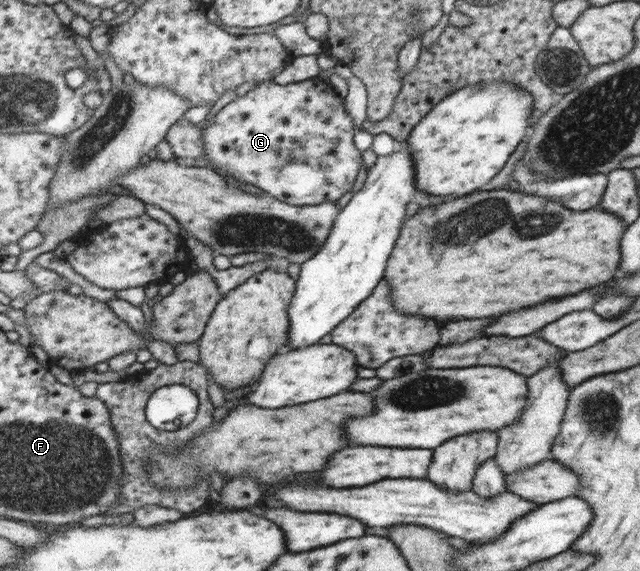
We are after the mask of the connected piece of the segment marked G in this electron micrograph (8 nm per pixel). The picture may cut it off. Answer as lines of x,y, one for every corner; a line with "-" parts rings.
321,77
308,79
291,85
278,85
272,79
258,84
246,95
236,98
223,107
203,130
205,158
224,179
237,181
260,188
284,203
297,206
318,205
336,201
340,195
350,191
358,169
360,153
352,145
352,117
342,107
342,99

